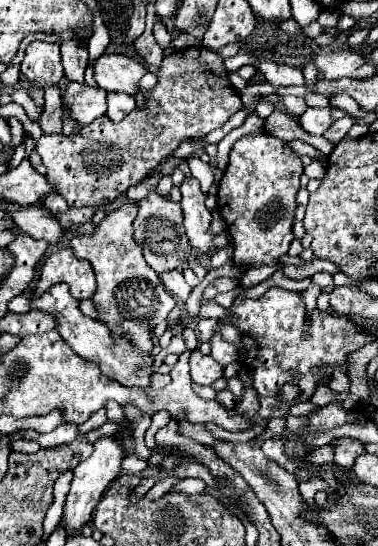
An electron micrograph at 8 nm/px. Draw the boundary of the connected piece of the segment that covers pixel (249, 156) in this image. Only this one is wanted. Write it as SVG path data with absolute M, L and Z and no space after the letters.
M255 132L239 138L231 152L227 170L219 182L219 212L227 222L235 252L233 258L243 264L277 264L277 258L287 254L293 240L293 222L297 208L299 176L303 164L299 154L289 148L287 140L275 138L269 132Z

